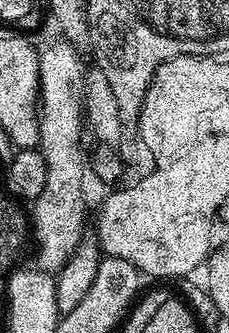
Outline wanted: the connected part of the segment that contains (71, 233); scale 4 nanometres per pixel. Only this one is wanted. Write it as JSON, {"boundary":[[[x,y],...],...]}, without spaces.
{"boundary":[[[60,42],[61,44],[51,44],[47,49],[42,49],[39,52],[39,151],[43,153],[47,169],[45,170],[45,190],[41,190],[41,194],[37,194],[35,200],[30,201],[29,208],[29,228],[33,233],[33,240],[39,243],[39,256],[37,260],[38,267],[45,272],[52,274],[58,273],[67,265],[67,260],[75,253],[79,243],[84,240],[85,232],[83,232],[83,223],[87,220],[87,200],[89,201],[89,192],[85,187],[83,188],[83,124],[85,125],[85,104],[83,96],[83,60],[78,56],[76,45],[68,42]]]}

